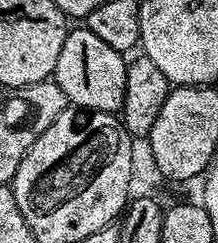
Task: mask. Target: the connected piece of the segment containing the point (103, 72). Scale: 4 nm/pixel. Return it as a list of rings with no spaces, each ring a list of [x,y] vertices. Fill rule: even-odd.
[[[72,27],[65,38],[65,46],[61,46],[61,54],[57,54],[53,79],[76,109],[119,114],[125,102],[127,65],[124,53],[101,42],[101,38],[97,38],[97,34],[93,34],[87,27]]]

